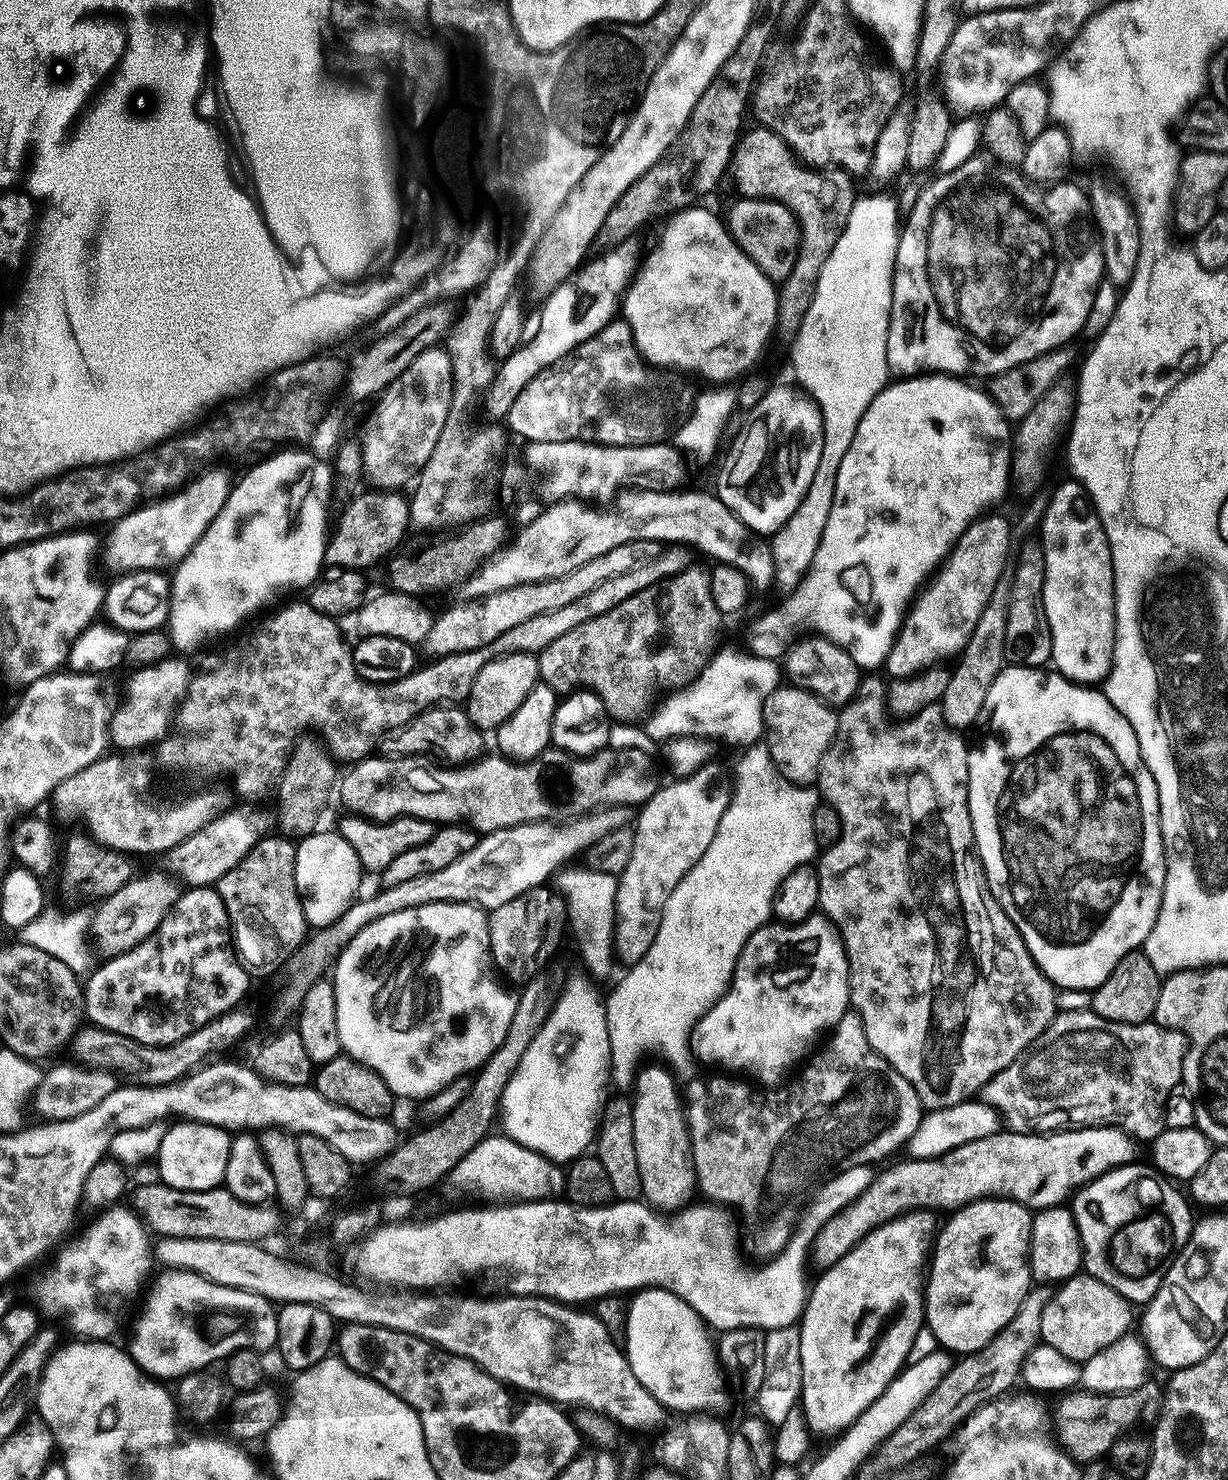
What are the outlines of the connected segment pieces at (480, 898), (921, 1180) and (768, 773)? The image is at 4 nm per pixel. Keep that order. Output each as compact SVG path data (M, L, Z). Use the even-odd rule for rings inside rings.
M608 806L567 822L519 824L481 835L474 850L462 854L458 862L450 862L450 866L434 870L434 874L418 874L418 878L410 878L398 886L381 887L380 892L365 895L364 901L376 908L358 925L358 930L366 930L370 922L386 914L398 914L398 910L427 904L474 904L485 910L506 906L510 898L518 898L518 894L526 894L526 890L547 885L554 873L569 863L567 860L571 856L579 852L581 855L615 828L625 827L629 823L628 812L624 806ZM423 884L432 888L420 889Z
M1073 1126L1067 1130L1057 1130L1047 1134L1033 1134L1031 1132L1014 1132L998 1130L986 1138L978 1138L974 1142L966 1142L954 1150L941 1156L913 1160L904 1158L901 1164L888 1168L877 1175L869 1184L868 1189L855 1197L841 1212L836 1212L820 1228L812 1248L810 1244L810 1264L816 1270L823 1270L834 1266L850 1249L866 1234L870 1234L878 1226L895 1220L897 1216L913 1210L959 1210L975 1200L985 1198L1003 1198L1017 1200L1021 1206L1029 1210L1041 1208L1055 1208L1063 1205L1073 1194L1080 1191L1084 1185L1106 1174L1111 1168L1121 1168L1124 1164L1133 1163L1137 1159L1137 1141L1123 1128L1101 1126L1089 1128L1087 1126Z
M767 743L749 744L741 752L744 753L736 768L736 788L734 784L728 809L718 822L714 842L706 846L706 854L698 858L696 865L681 878L664 901L658 916L656 940L650 942L643 958L625 971L628 973L617 982L616 989L607 993L611 1083L615 1087L616 1084L620 1088L633 1087L644 1052L657 1052L677 1077L691 1074L694 1061L691 1042L696 1023L728 991L736 963L748 939L769 923L772 900L780 889L780 883L795 868L811 865L817 859L814 810L822 802L821 793L815 787L789 782L774 766Z

